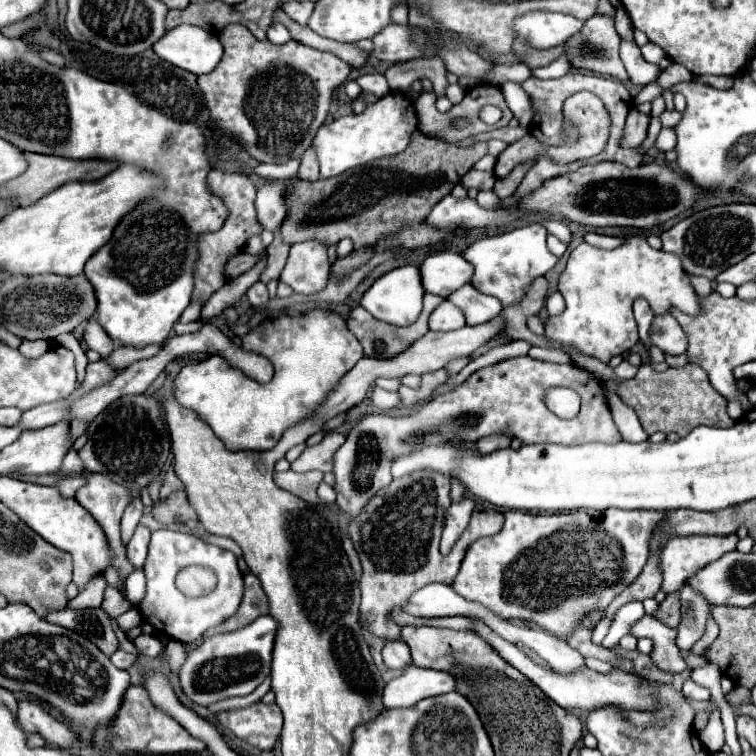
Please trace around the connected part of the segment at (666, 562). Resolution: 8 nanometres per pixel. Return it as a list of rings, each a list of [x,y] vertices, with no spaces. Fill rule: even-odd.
[[[674,536],[662,550],[662,590],[666,594],[684,586],[690,574],[696,574],[702,566],[718,560],[730,550],[736,550],[738,536]]]

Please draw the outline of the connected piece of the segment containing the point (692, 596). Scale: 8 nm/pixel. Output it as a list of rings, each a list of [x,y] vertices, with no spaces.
[[[684,586],[680,594],[682,594],[682,598],[680,598],[680,604],[682,604],[682,624],[678,626],[676,646],[682,652],[686,652],[704,634],[706,620],[710,616],[710,604],[700,594],[696,594],[690,586]]]

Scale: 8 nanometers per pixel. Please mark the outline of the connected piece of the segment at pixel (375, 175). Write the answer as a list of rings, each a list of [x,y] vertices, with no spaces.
[[[416,130],[410,138],[410,146],[402,154],[368,162],[366,166],[358,166],[328,180],[298,180],[290,184],[286,194],[288,214],[282,222],[284,242],[320,240],[336,244],[342,238],[352,238],[356,250],[372,246],[378,238],[394,234],[394,230],[402,226],[422,222],[434,204],[452,192],[458,178],[474,166],[476,156],[484,154],[486,142],[460,148]]]

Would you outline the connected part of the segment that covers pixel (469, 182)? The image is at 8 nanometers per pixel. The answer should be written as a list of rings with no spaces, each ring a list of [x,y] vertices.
[[[470,170],[464,178],[462,178],[462,184],[466,188],[478,188],[478,190],[486,190],[486,188],[492,188],[496,182],[496,176],[492,170]]]

